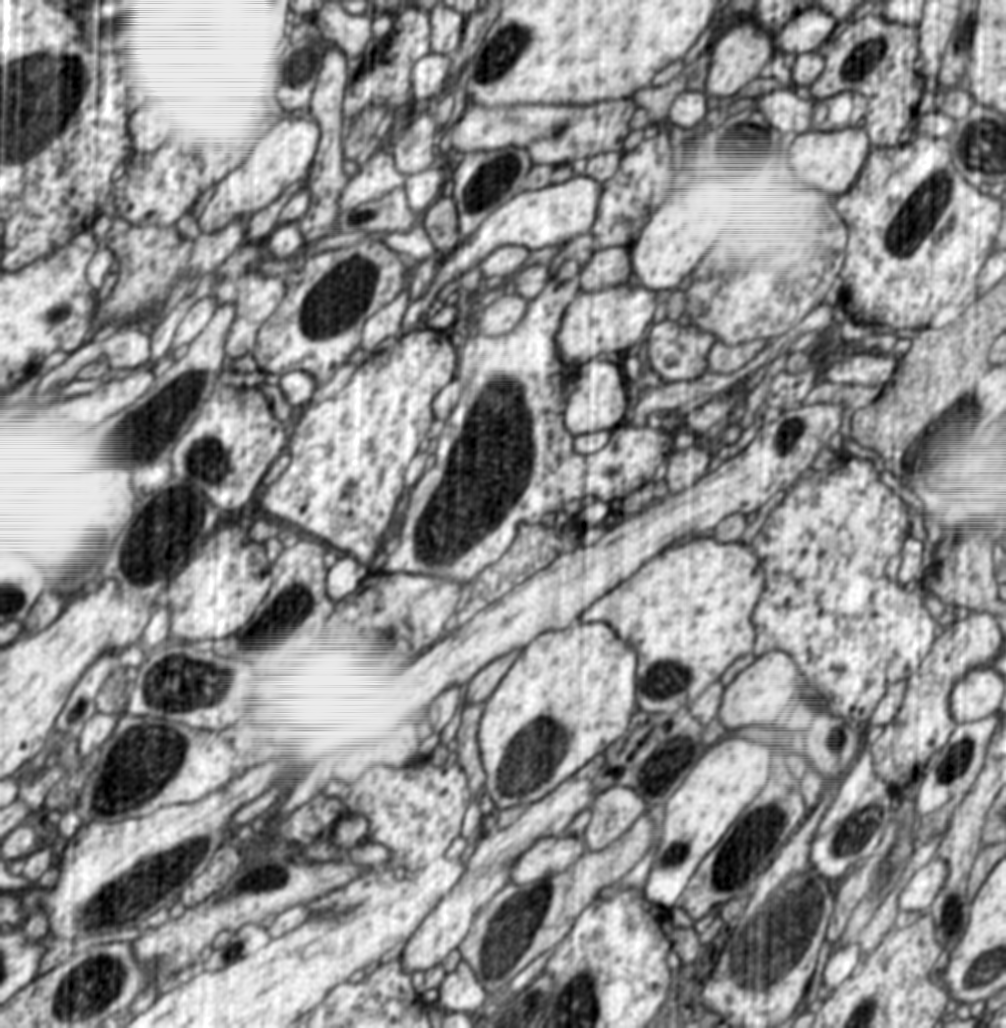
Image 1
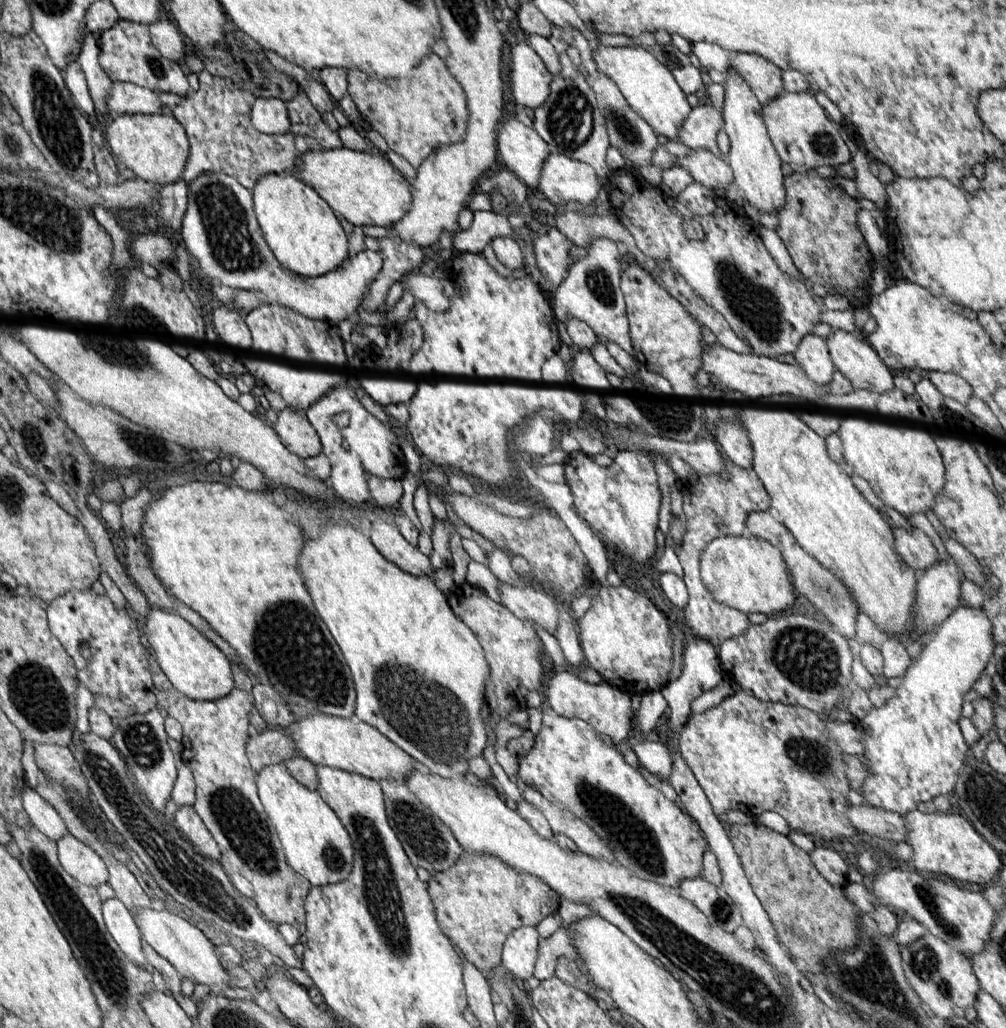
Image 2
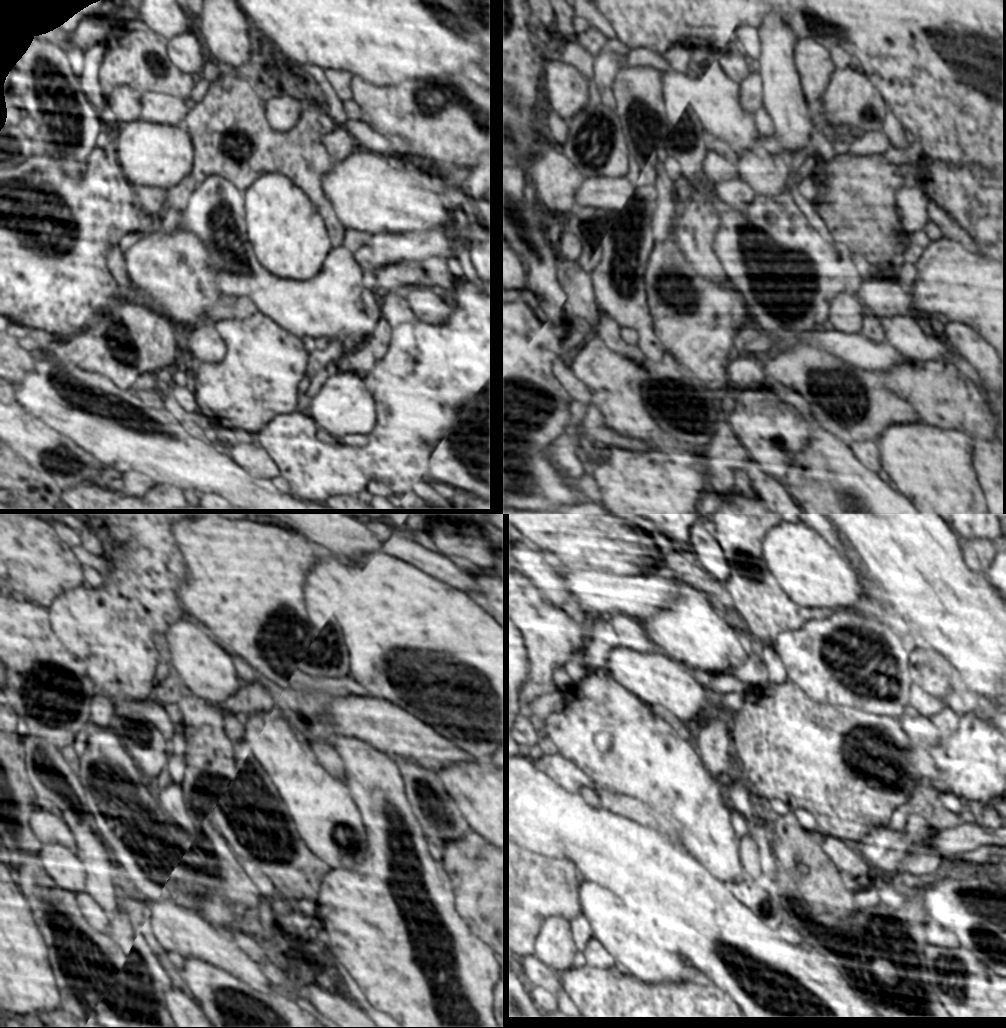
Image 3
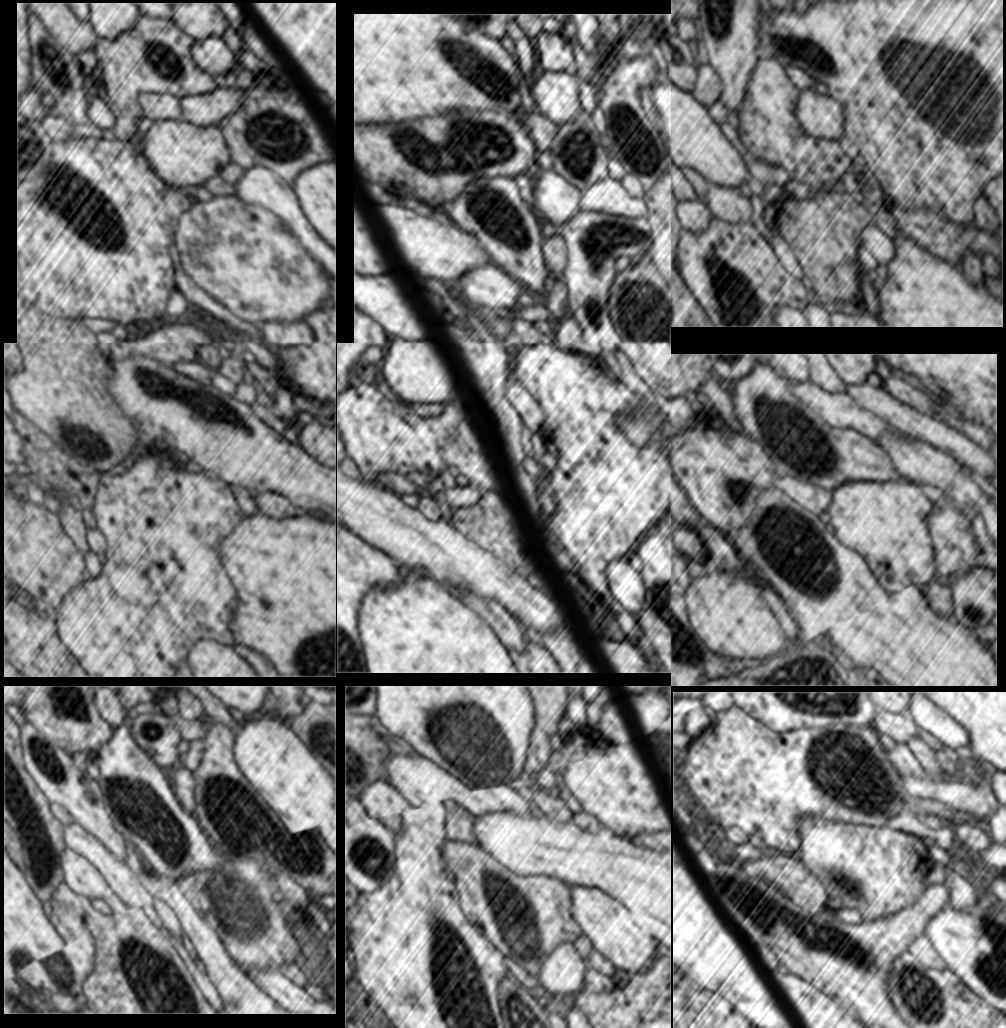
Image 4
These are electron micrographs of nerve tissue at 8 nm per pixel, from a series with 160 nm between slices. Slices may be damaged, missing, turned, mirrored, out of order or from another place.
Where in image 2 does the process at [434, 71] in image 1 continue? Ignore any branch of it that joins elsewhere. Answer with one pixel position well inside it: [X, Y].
[532, 81]

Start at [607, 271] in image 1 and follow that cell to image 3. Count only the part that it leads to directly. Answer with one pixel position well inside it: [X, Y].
[382, 250]

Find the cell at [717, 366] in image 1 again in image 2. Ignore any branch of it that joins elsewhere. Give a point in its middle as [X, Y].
[231, 325]

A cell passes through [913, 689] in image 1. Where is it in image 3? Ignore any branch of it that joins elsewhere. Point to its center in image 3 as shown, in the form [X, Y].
[50, 686]

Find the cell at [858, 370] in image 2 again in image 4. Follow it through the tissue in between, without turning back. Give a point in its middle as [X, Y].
[910, 422]

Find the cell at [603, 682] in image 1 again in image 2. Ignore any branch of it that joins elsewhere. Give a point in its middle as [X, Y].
[421, 676]

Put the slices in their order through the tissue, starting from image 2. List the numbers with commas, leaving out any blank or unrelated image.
2, 3, 4, 1

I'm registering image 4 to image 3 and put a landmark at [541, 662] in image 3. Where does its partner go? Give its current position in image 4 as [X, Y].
[532, 713]

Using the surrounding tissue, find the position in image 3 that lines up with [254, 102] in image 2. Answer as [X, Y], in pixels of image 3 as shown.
[255, 99]

